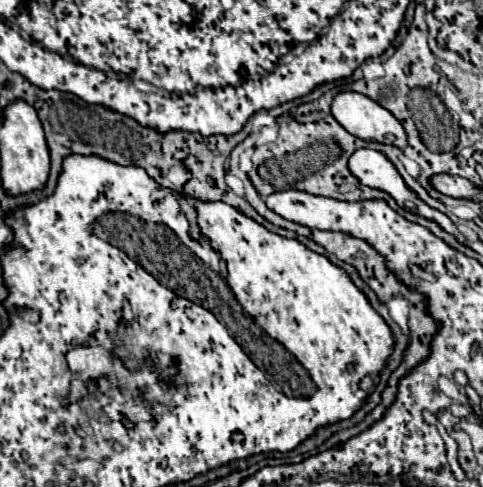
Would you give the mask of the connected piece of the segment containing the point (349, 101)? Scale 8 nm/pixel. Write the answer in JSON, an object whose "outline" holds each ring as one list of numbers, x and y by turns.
{"outline":[[339,92,333,98,331,112,335,120,351,134,363,140,375,140,393,144,399,148,407,146,407,134,403,124,381,104,359,92]]}

